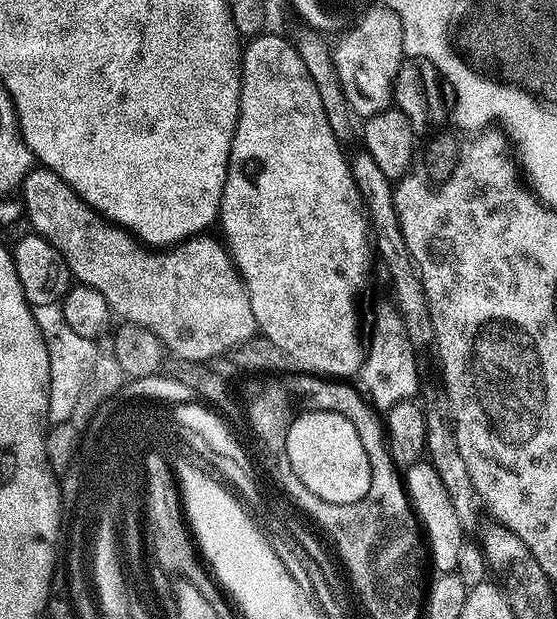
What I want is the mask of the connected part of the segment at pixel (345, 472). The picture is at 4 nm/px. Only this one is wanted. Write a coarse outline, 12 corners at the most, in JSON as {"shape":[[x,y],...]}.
{"shape":[[298,413],[284,461],[319,500],[351,504],[371,488],[347,416]]}

